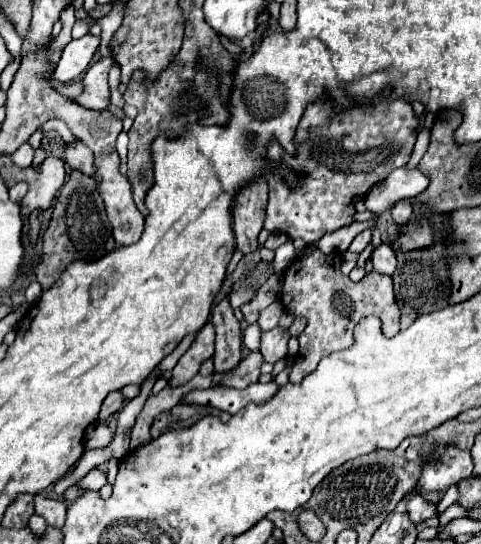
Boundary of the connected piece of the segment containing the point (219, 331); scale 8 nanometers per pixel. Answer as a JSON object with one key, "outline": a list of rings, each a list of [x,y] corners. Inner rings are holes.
{"outline":[[[228,297],[222,299],[214,313],[212,313],[212,325],[216,329],[216,353],[214,353],[214,367],[216,371],[232,371],[242,355],[242,333],[240,333],[240,323],[232,313],[232,307],[228,303]]]}

